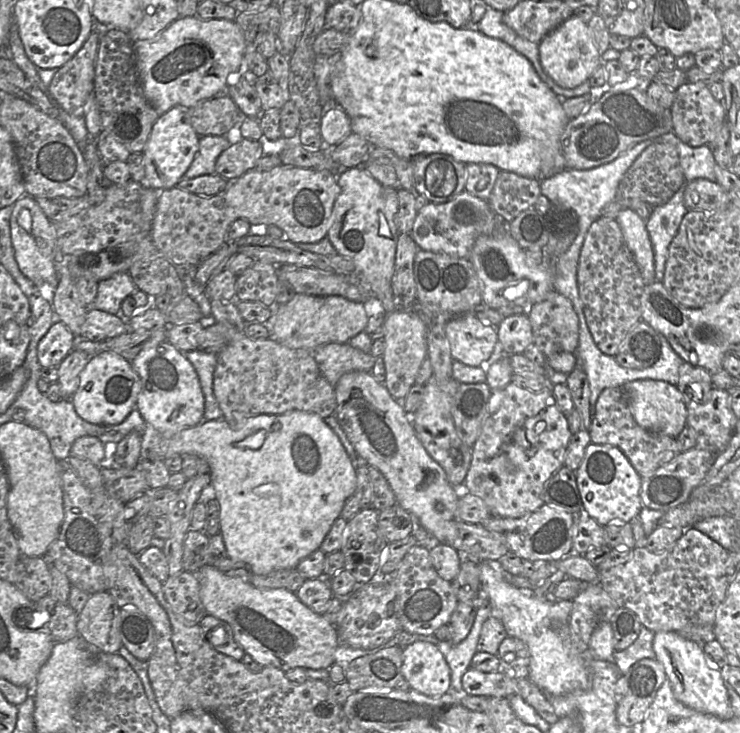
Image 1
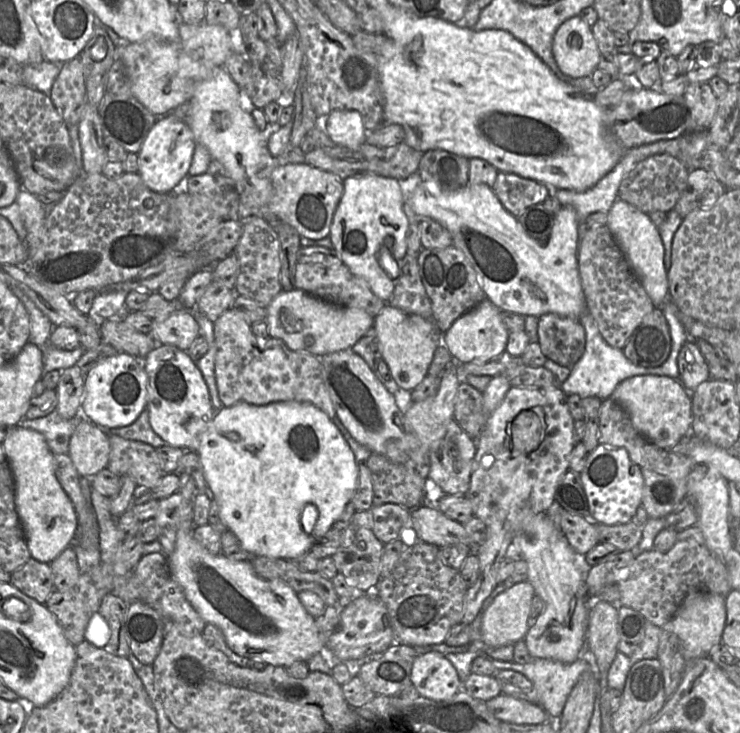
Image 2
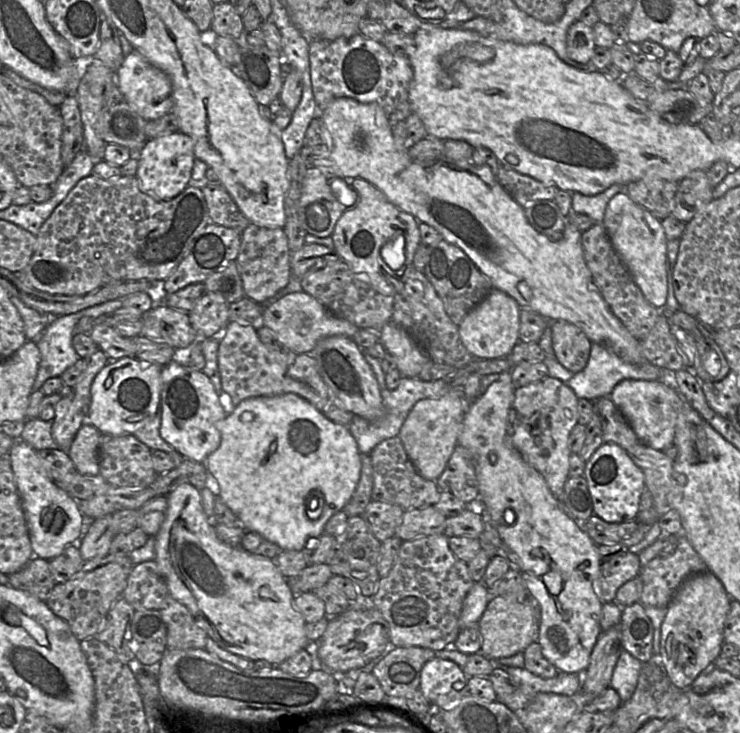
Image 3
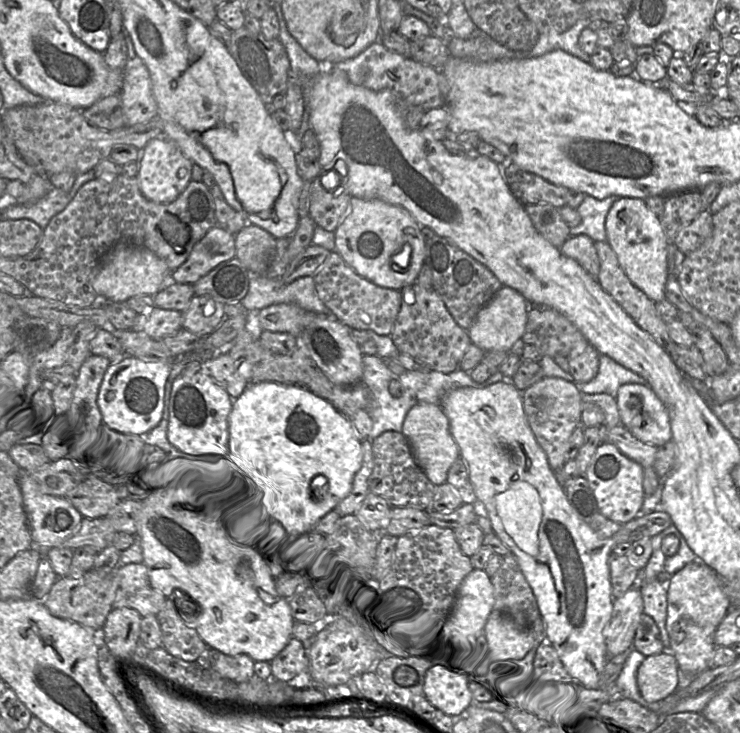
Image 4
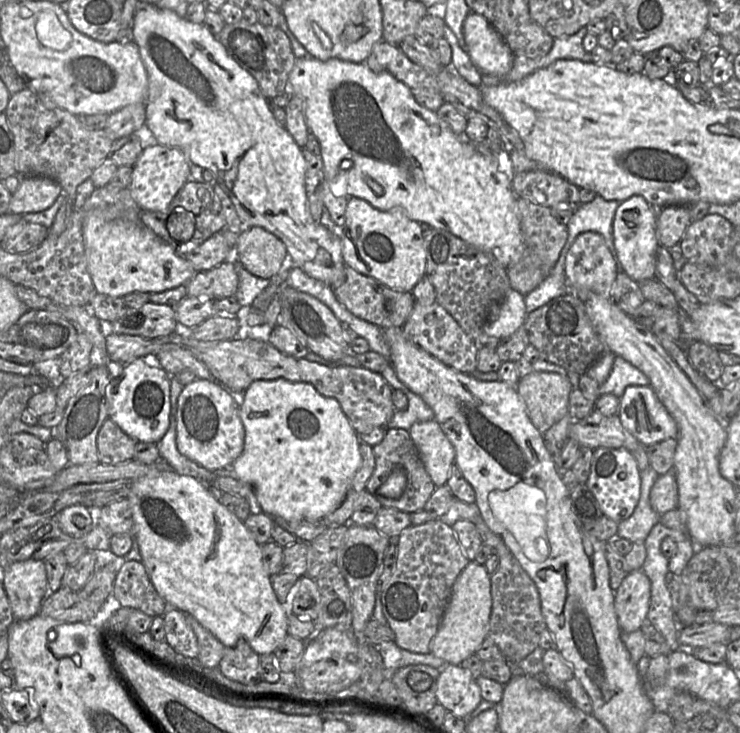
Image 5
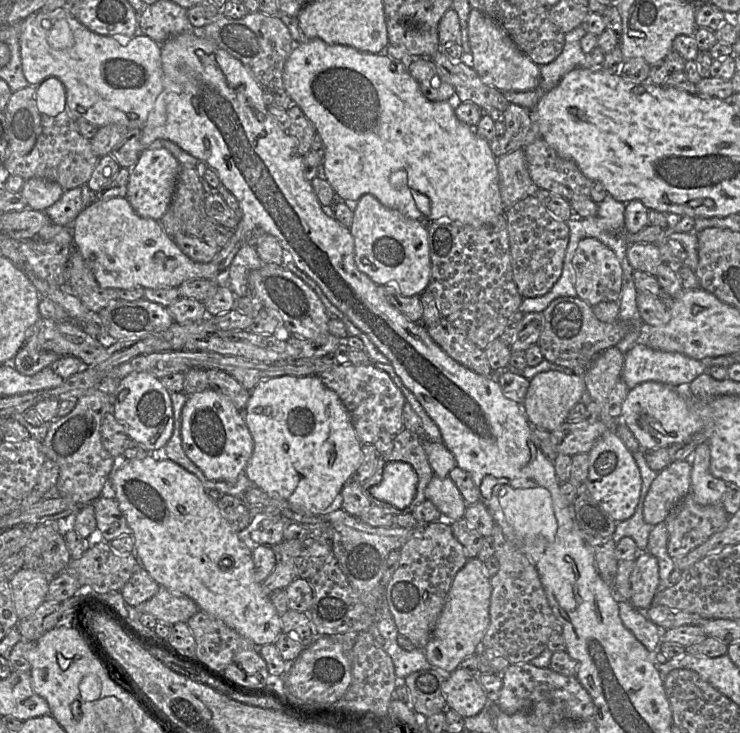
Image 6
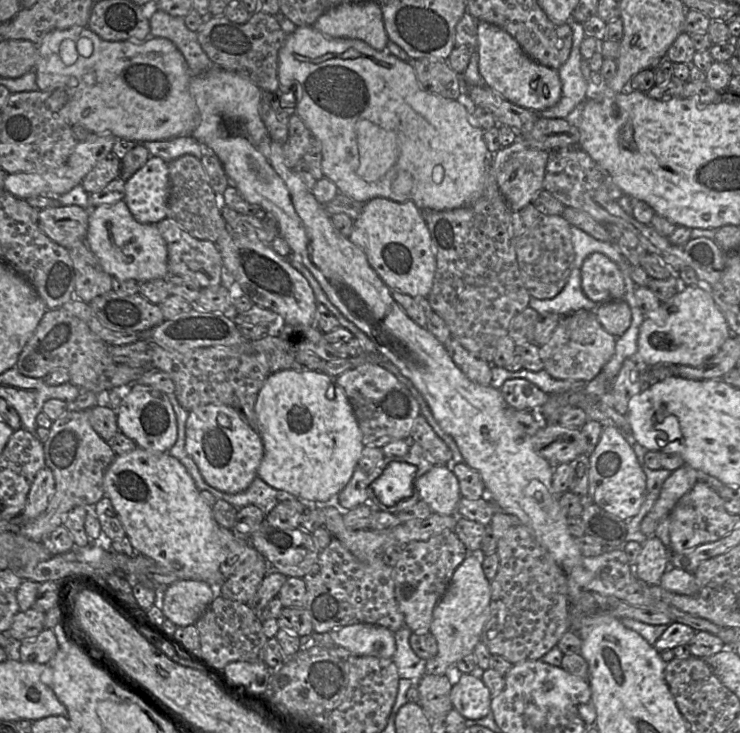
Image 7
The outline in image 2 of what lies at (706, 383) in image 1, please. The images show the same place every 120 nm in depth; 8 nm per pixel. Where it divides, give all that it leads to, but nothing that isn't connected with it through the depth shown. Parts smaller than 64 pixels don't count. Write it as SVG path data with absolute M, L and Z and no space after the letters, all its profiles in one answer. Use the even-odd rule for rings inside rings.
M688 339L677 358L679 380L690 393L704 381L710 379L709 369L695 341Z

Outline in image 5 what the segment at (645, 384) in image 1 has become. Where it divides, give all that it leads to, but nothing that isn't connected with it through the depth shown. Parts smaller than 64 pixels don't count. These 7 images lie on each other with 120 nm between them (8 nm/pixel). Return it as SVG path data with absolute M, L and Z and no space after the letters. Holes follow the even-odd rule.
M628 386L620 397L618 416L645 447L677 438L677 423L651 386Z

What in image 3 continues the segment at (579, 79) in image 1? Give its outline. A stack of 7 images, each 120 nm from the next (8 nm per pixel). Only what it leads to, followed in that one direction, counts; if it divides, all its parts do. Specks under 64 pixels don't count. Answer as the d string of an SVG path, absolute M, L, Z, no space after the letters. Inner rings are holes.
M581 19L573 23L567 32L567 54L575 62L590 62L596 47L593 27Z

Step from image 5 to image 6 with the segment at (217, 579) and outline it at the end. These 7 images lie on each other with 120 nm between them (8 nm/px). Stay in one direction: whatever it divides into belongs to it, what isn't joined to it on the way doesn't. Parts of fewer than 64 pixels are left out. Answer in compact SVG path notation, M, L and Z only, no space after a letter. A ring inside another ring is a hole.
M147 455L143 459L136 459L126 461L114 473L110 474L110 487L114 492L119 508L125 517L128 526L132 530L132 537L134 539L134 554L138 558L141 565L146 569L150 576L162 587L174 593L183 594L193 599L199 607L199 610L222 620L226 625L237 631L249 639L256 647L261 647L267 644L273 644L279 637L282 631L281 616L273 606L270 595L264 591L262 585L255 580L254 563L252 558L252 550L247 547L244 541L224 519L219 507L207 494L207 490L202 485L201 481L191 472L188 472L177 463L169 460L155 460L151 455ZM224 558L230 558L232 565L228 568L222 565Z

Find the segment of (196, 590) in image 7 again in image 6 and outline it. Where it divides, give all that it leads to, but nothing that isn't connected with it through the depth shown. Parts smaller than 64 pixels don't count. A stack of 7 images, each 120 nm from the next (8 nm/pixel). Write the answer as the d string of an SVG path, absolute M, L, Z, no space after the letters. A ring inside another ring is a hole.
M160 588L155 596L135 606L138 612L150 613L158 621L174 625L187 622L199 611L196 602L188 596Z

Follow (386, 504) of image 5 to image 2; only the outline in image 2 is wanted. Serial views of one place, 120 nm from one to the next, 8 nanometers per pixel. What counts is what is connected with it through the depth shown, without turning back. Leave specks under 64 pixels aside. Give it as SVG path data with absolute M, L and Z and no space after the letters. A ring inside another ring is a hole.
M371 453L365 464L371 472L373 486L373 506L385 503L395 503L412 510L422 506L426 497L426 479L429 473L429 465L418 466L413 460L404 464L394 463L386 456Z

